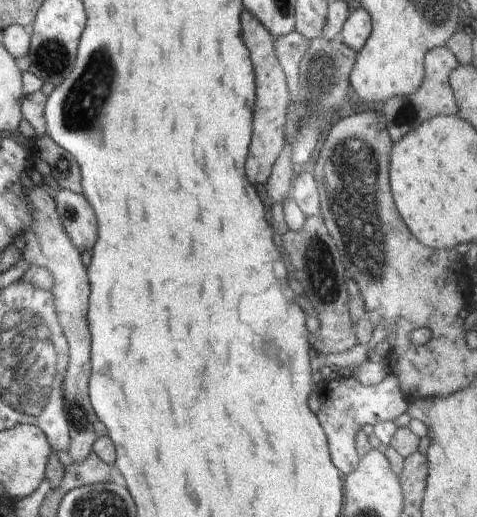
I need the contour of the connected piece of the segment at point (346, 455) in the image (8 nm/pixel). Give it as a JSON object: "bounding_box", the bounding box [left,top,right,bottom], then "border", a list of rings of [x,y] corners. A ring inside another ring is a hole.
{"bounding_box":[317,375,409,473],"border":[[[397,375],[386,376],[379,385],[367,387],[355,378],[336,377],[319,394],[319,413],[317,417],[323,427],[328,450],[333,465],[343,473],[351,473],[359,465],[360,456],[356,451],[355,436],[363,425],[375,425],[379,421],[395,421],[403,413],[408,413],[409,402],[401,391],[401,381]]]}

